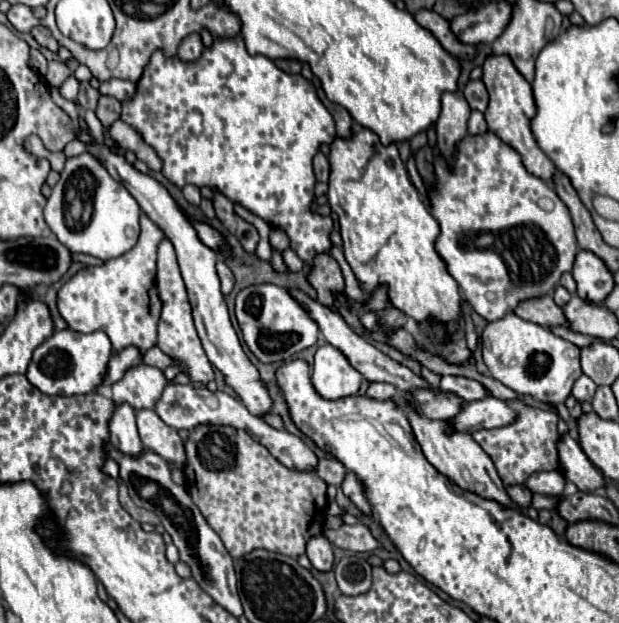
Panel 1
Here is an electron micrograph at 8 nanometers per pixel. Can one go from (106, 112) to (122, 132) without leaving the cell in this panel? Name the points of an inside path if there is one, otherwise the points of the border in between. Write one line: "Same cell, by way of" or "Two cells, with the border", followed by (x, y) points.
Two cells, with the border (110, 141), (110, 127), (113, 126), (115, 122), (121, 120)

